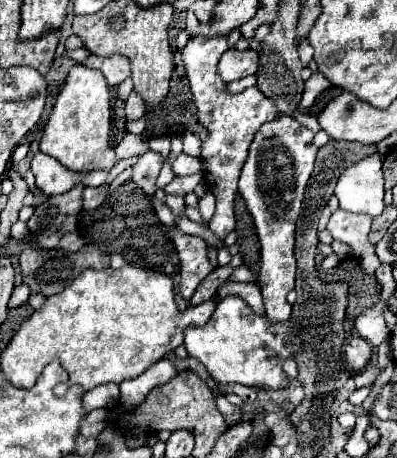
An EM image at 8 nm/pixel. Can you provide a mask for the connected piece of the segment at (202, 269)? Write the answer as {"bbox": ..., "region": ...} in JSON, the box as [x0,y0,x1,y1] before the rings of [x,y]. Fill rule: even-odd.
{"bbox":[168,227,212,299],"region":[[[178,227],[168,229],[168,235],[172,237],[180,257],[180,295],[182,299],[190,299],[198,283],[212,271],[208,261],[208,245],[202,237],[184,235]]]}

